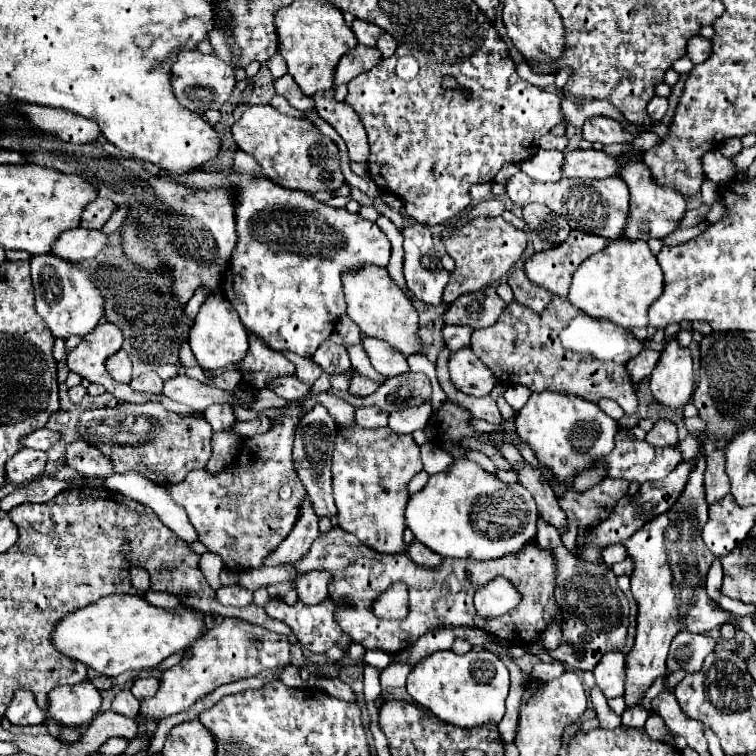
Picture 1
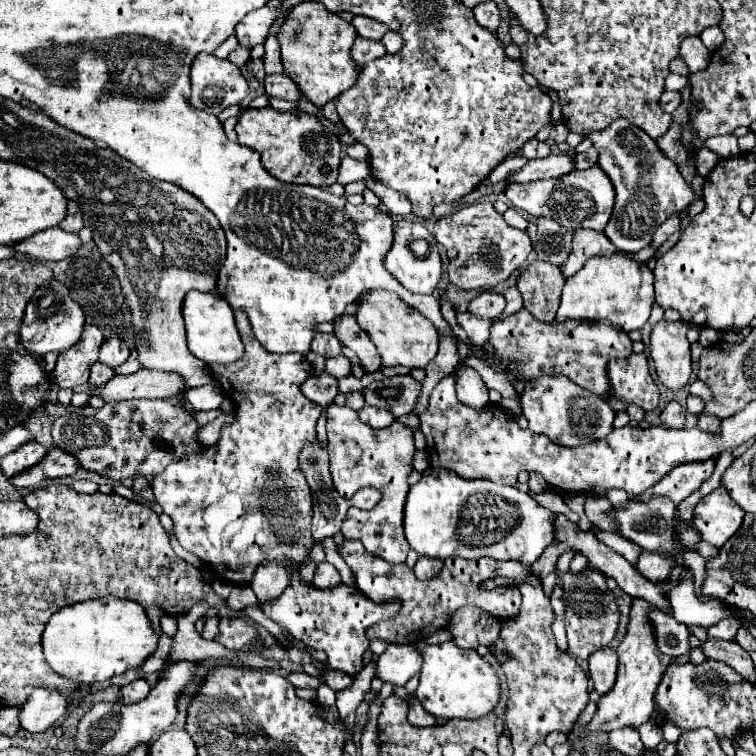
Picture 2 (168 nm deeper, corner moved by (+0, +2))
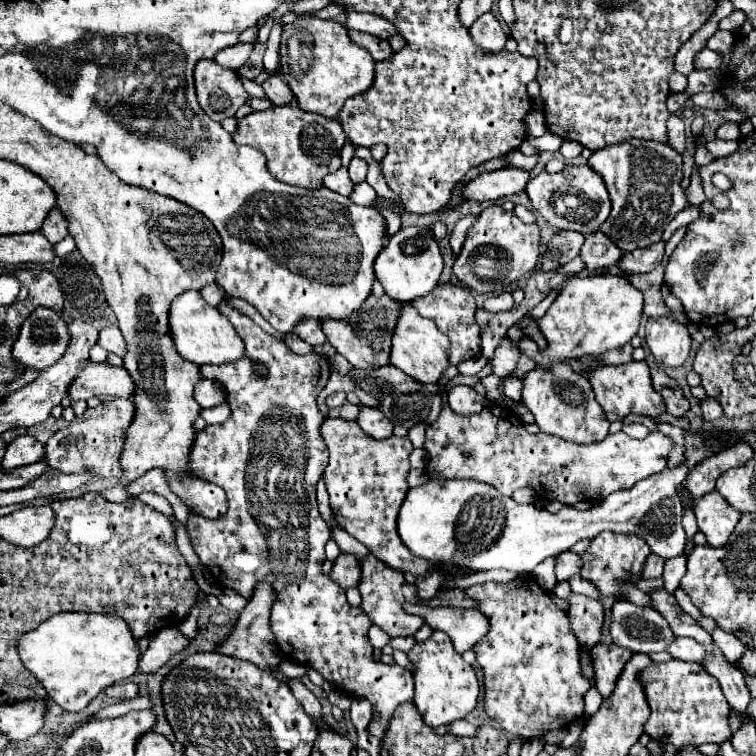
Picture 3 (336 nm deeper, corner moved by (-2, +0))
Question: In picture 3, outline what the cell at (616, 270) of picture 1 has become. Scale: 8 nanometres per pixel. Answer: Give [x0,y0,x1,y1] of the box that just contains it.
[520,273,642,443]

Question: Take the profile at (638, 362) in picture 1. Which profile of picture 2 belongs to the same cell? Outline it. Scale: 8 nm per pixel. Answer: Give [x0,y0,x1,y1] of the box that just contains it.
[608,353,658,413]

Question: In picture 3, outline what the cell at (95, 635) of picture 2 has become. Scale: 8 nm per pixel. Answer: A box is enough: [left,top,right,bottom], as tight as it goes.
[18,613,140,711]

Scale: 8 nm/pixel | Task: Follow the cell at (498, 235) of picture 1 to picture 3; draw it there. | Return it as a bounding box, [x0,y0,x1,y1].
[454,205,540,295]

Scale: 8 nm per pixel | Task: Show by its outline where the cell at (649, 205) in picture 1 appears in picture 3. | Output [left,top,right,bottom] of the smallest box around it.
[588,137,688,253]

